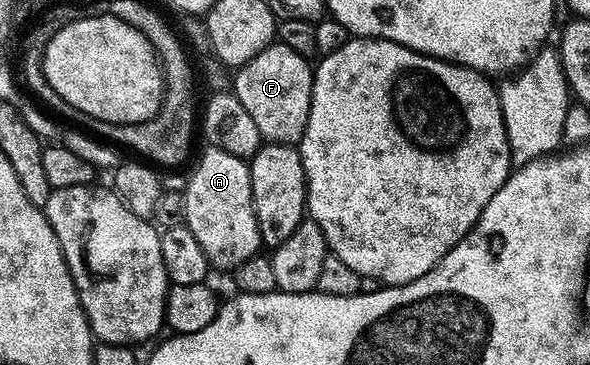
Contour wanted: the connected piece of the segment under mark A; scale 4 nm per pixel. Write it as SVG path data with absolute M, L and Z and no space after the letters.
M207 147L205 151L184 187L184 226L200 242L211 269L233 270L259 255L263 247L252 202L250 165L219 148Z

